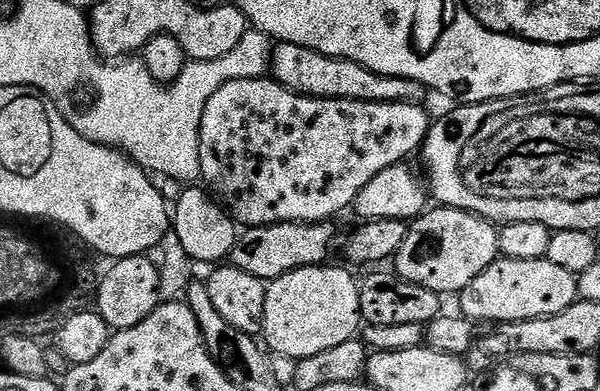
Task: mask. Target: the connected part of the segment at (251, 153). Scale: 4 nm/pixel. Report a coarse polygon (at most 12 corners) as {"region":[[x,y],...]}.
{"region":[[231,80],[201,178],[241,228],[328,222],[425,145],[415,102]]}

